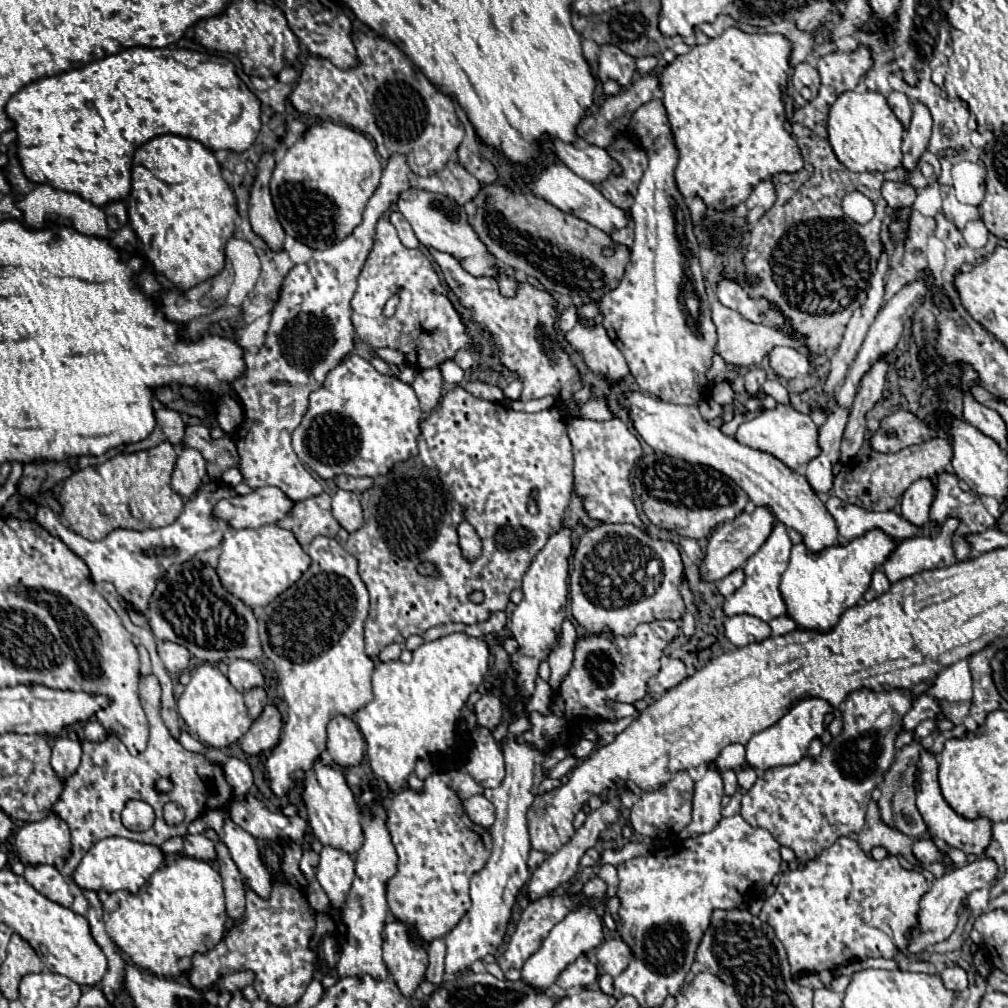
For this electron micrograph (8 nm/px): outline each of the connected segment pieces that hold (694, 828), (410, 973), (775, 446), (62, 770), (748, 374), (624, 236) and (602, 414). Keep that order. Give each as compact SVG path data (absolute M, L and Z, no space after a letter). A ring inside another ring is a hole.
M710 768L696 782L696 788L694 788L692 822L690 822L690 826L686 826L686 830L690 832L692 838L698 834L710 832L722 820L722 814L720 814L722 796L724 796L724 788L722 788L720 772Z
M390 920L384 928L384 962L400 992L410 998L424 980L428 966L424 942L412 936L406 924Z
M778 404L776 410L764 410L758 418L744 422L736 432L736 440L750 448L776 456L792 470L796 470L800 464L808 464L812 458L820 454L818 426L812 422L808 414L796 412L792 406L786 406L786 404Z
M66 736L56 738L56 742L52 746L52 768L62 782L66 778L70 778L70 774L74 774L74 770L78 770L80 756L82 756L82 746L78 740L70 740Z
M750 368L744 372L744 382L746 382L746 392L756 394L760 390L760 386L766 382L766 374L762 370Z
M626 226L626 228L622 228L622 230L612 232L610 236L612 236L614 244L626 244L626 246L632 246L632 242L634 242L634 228L632 228L632 226Z
M594 398L588 400L582 408L580 408L580 416L582 418L590 418L590 420L610 420L614 418L614 414L608 408L608 402L604 398Z

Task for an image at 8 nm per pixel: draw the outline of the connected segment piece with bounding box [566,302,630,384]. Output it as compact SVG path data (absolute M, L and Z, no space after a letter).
M586 304L578 310L578 314L584 318L594 318L596 326L584 328L582 324L576 324L576 328L566 334L566 340L582 354L588 370L606 378L608 384L618 384L630 374L630 370L622 358L622 352L610 342L606 330L602 328L602 314L598 304Z

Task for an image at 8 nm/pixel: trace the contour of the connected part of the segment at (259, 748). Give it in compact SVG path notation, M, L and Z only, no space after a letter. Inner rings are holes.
M268 704L264 712L254 720L248 734L242 736L240 746L246 754L258 754L264 750L272 750L280 740L280 730L282 730L282 714L278 706Z

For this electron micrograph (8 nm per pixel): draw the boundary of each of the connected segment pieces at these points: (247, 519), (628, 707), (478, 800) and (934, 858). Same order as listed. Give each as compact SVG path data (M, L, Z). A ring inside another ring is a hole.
M258 488L248 496L220 500L214 514L232 528L260 528L274 524L290 514L294 500L286 498L278 488Z
M613 702L611 706L613 708L617 720L625 717L636 718L639 714L639 712L637 711L633 704Z
M478 794L478 796L472 796L468 800L464 800L464 810L466 814L470 816L470 820L478 826L484 826L484 828L490 828L494 824L494 806L492 802Z
M916 840L914 848L912 848L916 860L920 864L930 864L930 862L938 862L942 858L942 852L938 850L938 846L934 844L934 840Z

